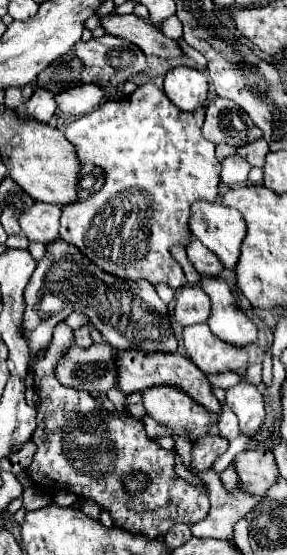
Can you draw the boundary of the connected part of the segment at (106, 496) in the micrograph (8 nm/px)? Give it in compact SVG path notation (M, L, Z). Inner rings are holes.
M62 321L56 325L52 341L46 349L46 355L36 363L36 373L34 373L34 389L38 395L38 405L36 405L36 429L32 433L32 441L36 445L36 453L34 459L30 463L30 467L26 469L26 473L32 477L34 485L40 491L48 493L50 489L70 489L76 495L84 497L84 499L94 499L96 503L100 503L104 509L108 509L112 513L114 525L126 527L132 533L144 533L152 539L156 537L164 537L168 533L168 529L176 523L196 523L202 521L208 515L210 509L210 501L208 501L208 491L206 489L198 489L194 485L190 485L188 481L180 479L174 471L174 451L162 449L154 439L150 439L144 431L144 423L140 419L134 419L126 413L120 411L108 411L106 407L100 409L98 403L88 397L90 393L74 389L74 387L64 387L56 375L54 369L58 365L58 361L62 359L62 355L72 347L72 329ZM134 471L144 471L150 475L150 485L146 487L146 491L138 493L138 495L128 495L124 491L122 485L122 475L126 473L134 473Z

